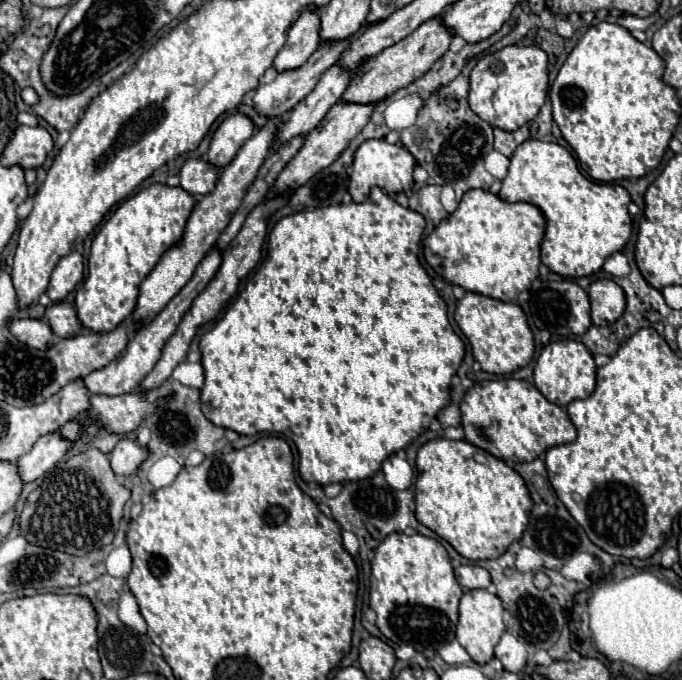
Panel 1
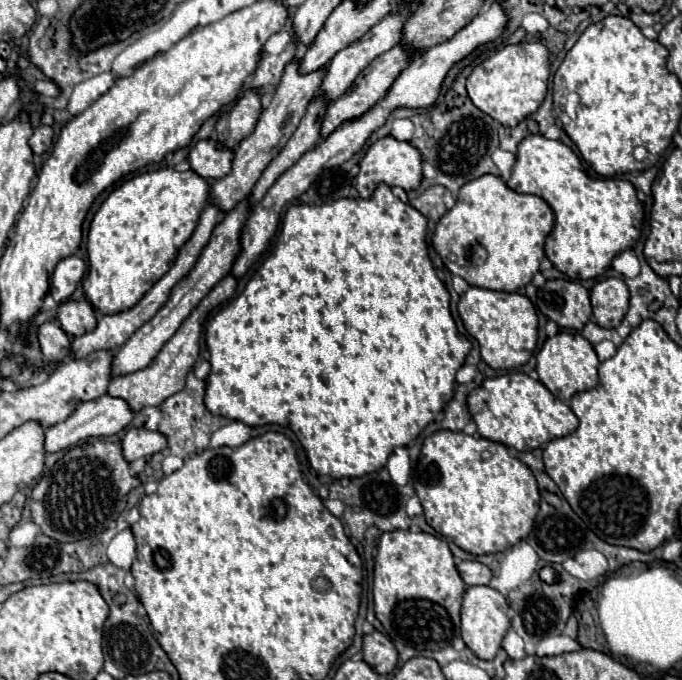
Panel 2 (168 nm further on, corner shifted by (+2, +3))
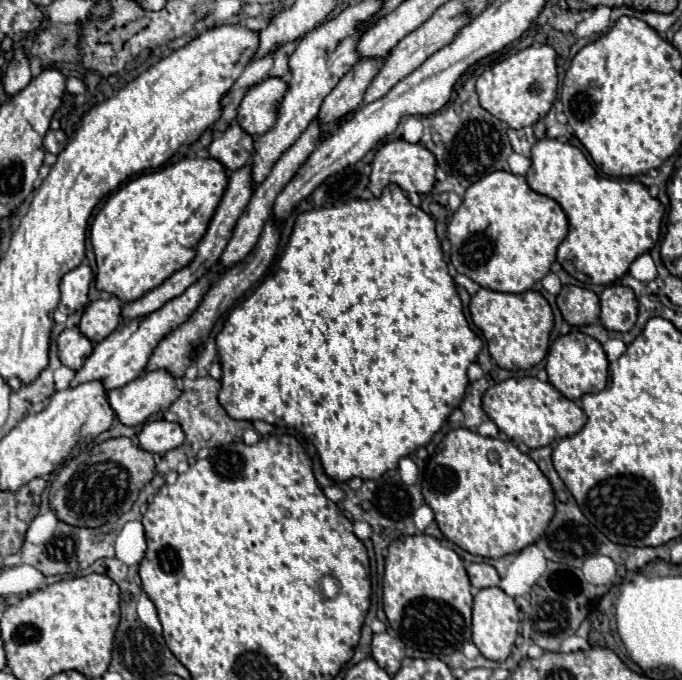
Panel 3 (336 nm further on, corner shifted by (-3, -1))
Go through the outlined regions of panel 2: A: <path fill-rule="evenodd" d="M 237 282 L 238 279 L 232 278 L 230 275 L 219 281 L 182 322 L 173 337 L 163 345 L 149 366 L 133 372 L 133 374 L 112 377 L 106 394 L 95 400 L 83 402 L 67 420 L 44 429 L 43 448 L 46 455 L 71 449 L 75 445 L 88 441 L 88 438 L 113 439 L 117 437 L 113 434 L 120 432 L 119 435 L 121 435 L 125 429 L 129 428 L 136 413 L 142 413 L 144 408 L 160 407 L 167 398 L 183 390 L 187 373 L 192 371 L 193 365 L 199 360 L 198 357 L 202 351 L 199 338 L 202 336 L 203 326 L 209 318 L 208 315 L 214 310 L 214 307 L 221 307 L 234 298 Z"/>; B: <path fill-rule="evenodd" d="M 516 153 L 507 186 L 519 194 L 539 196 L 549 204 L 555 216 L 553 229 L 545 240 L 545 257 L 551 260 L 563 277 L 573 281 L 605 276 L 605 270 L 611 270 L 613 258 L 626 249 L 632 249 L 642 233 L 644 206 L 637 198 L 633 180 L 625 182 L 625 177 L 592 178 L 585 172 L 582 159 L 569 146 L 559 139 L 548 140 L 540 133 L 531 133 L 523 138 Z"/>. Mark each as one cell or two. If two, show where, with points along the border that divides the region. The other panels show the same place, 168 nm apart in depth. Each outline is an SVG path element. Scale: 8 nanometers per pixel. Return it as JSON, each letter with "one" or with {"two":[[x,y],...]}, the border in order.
{"A":{"two":[[106,394],[112,397],[120,397],[135,413]]},"B":"one"}

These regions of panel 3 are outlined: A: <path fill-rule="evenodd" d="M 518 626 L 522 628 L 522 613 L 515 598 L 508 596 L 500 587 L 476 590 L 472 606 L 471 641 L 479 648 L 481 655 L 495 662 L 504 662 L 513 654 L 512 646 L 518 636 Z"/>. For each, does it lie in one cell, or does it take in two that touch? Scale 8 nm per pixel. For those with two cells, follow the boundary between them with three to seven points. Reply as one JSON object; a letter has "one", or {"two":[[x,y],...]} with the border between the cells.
{"A":"one"}

